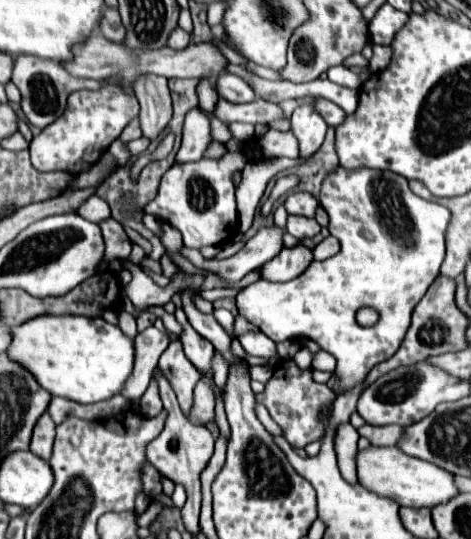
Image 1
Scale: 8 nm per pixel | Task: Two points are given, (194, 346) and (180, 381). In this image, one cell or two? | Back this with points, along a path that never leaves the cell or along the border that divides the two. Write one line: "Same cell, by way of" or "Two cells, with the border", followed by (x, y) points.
Two cells, with the border (180, 338), (183, 343), (185, 356), (191, 361), (191, 364), (197, 367), (197, 370), (202, 375)

